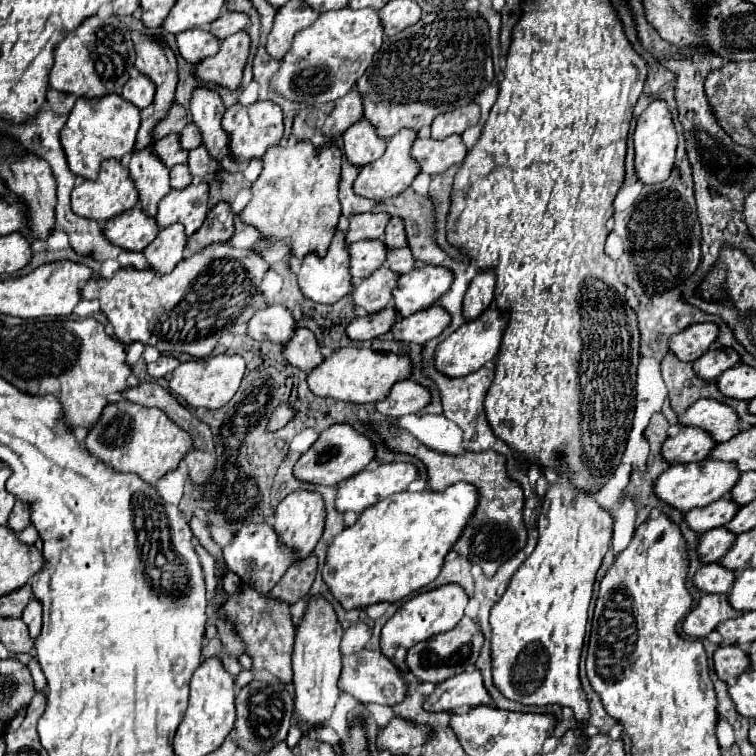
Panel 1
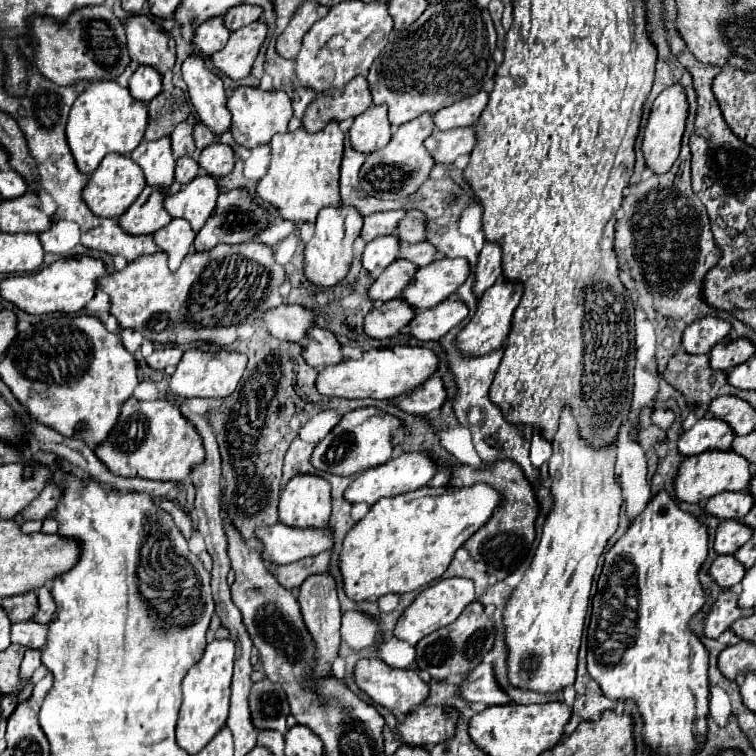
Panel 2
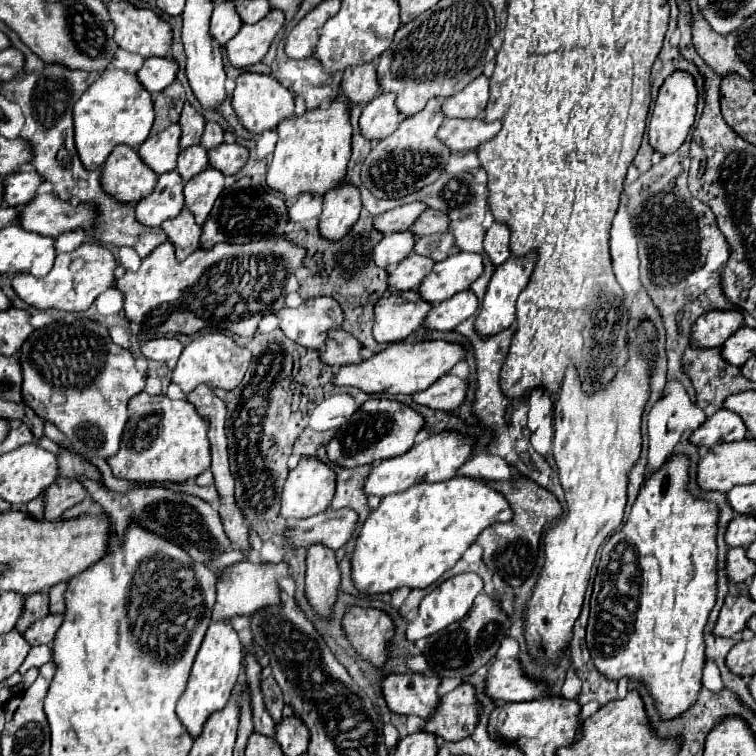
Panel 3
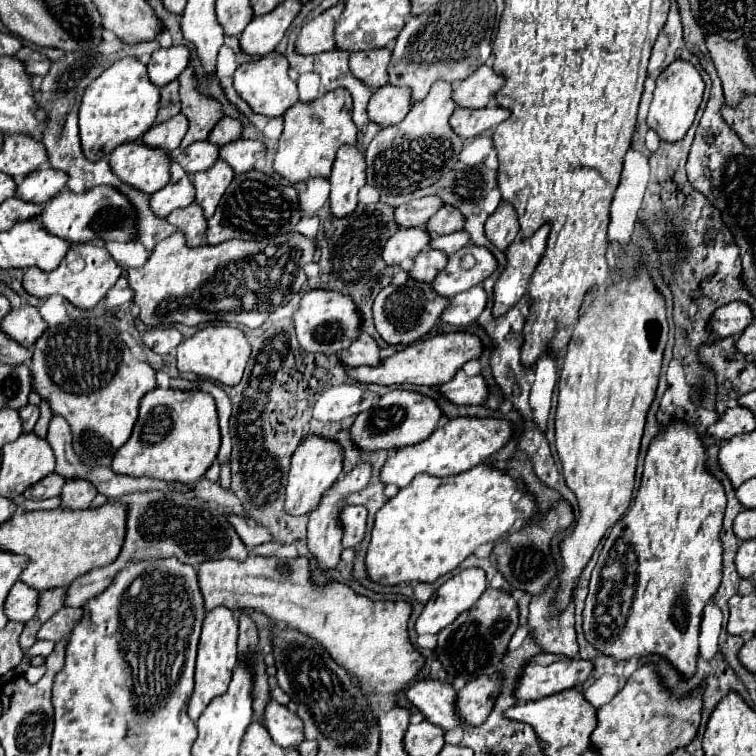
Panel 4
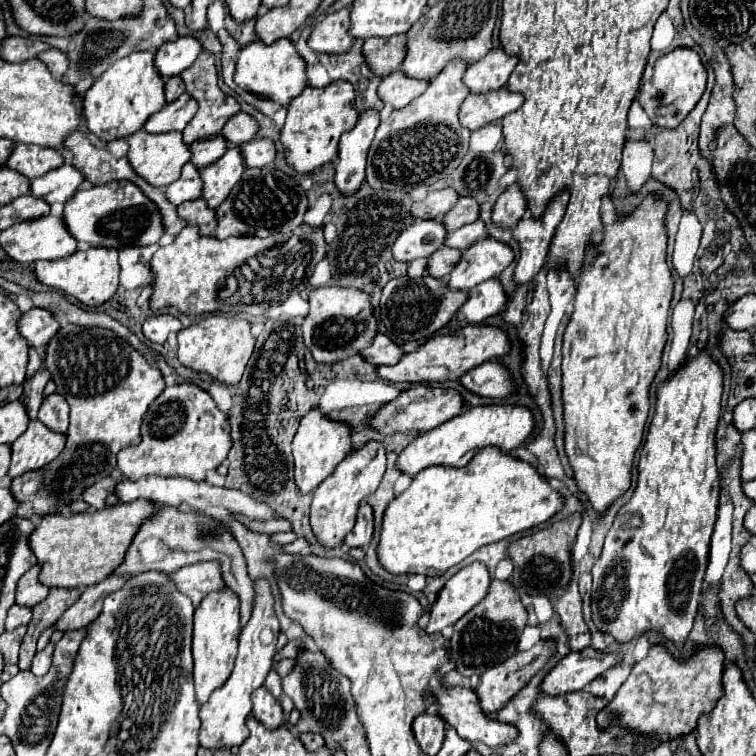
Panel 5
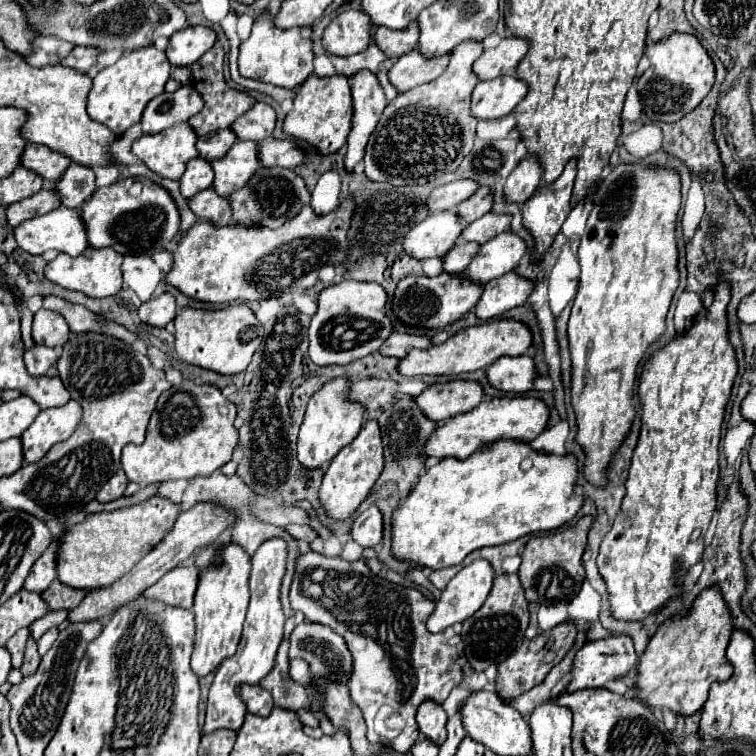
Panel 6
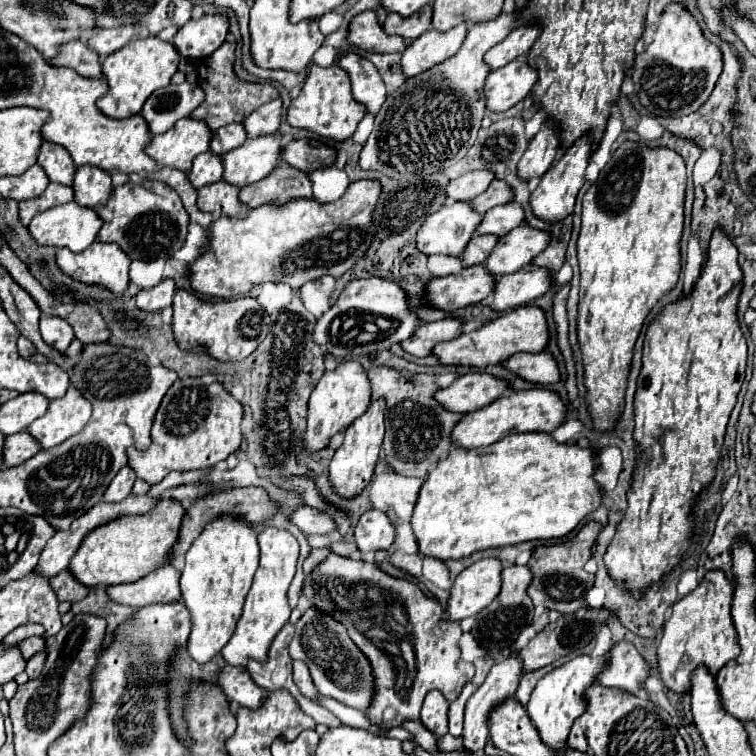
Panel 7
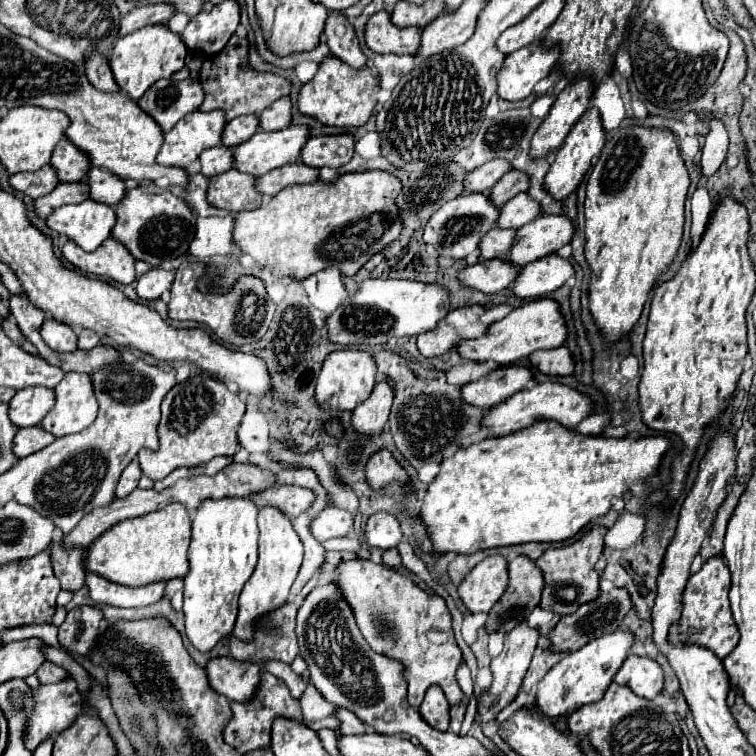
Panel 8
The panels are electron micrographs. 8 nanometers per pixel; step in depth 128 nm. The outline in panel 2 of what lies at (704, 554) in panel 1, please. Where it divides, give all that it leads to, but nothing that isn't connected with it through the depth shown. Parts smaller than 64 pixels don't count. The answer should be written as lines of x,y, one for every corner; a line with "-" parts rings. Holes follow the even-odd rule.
722,520
716,528
714,550
718,554
734,554
740,546
744,546
752,538
754,530
738,520

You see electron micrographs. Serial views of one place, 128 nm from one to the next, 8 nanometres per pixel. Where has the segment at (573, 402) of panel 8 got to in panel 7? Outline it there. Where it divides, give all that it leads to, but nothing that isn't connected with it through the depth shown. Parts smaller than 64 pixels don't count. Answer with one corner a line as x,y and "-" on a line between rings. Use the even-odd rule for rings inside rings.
544,388
514,390
514,392
506,392
496,402
466,414
462,422
458,422
458,426
454,428
452,440
462,448
482,448
502,440
510,432
534,432
534,430
554,432
560,424
566,422
566,416
568,416
568,406
556,392

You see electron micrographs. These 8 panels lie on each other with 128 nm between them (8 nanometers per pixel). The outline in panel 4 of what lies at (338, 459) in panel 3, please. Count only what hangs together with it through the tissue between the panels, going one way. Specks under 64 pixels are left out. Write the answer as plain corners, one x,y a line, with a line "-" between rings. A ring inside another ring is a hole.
392,390
380,398
380,402
358,414
350,434
352,440
362,448
362,450
378,450
378,448
400,448
408,444
416,444
420,440
426,440
438,426
442,418
442,408
436,400
414,392
414,390

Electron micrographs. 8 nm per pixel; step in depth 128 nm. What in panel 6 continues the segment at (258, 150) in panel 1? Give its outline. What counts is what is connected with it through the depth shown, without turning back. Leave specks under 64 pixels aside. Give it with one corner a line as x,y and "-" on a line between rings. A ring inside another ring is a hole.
264,10
260,12
258,20
254,20
250,38
240,44
238,68
240,68
240,74
246,78
264,80
264,82
284,86
284,88
296,88
314,70
314,52
312,52
314,44
308,36
304,36
304,30
308,28
282,30
274,26
274,18
276,18
274,12

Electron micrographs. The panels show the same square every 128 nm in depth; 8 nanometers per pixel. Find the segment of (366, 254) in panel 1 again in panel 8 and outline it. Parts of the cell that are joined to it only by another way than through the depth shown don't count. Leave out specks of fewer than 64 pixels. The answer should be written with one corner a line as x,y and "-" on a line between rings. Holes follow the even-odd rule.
482,192
462,194
446,202
436,214
432,214
432,218
424,228
424,242
432,244
440,256
462,260
470,252
474,252
478,248
478,242
484,238
484,234
496,226
498,214
500,214
500,206
496,206
488,194

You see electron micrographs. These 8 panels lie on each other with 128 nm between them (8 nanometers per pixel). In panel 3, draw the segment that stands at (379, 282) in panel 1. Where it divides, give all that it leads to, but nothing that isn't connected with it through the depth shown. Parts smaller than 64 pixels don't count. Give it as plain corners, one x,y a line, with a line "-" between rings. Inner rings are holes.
410,254
408,258
404,258
388,276
388,286
392,290
416,290
422,284
422,278
426,278
426,274
430,274
434,262
430,262
430,258
422,258
420,254

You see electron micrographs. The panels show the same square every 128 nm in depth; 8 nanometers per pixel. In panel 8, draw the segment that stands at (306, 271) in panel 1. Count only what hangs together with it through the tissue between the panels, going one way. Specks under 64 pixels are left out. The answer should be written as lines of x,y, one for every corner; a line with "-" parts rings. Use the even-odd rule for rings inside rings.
330,10
324,26
324,36
332,56
344,60
352,68
362,68
366,64
366,56
358,46
358,36
352,22
340,10

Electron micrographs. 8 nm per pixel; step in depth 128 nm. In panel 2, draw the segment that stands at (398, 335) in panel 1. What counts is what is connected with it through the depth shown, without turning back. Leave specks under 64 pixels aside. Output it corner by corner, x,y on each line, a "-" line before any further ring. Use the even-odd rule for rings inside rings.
448,298
434,308
416,312
410,322
410,334
418,340
440,340
450,328
468,316
468,306
460,298

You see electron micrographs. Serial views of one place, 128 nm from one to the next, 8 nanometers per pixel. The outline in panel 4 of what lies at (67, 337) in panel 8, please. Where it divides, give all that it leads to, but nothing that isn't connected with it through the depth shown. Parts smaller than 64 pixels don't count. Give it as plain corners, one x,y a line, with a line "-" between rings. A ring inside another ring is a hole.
16,308
2,320
2,330
16,342
20,342
26,348
32,348
36,338
40,338
46,332
48,324
40,316
38,308

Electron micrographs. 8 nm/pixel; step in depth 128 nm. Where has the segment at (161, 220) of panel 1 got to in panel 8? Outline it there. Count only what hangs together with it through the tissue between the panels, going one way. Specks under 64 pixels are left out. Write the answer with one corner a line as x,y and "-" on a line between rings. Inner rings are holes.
298,124
278,132
256,132
234,150
234,168
262,176
284,164
300,160
302,146
310,138
310,126

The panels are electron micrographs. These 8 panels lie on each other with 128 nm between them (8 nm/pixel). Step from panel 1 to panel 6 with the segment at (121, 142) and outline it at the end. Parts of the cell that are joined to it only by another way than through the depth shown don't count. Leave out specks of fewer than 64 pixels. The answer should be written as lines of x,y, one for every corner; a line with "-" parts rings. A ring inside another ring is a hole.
148,46
140,50
132,50
118,58
116,64
102,68
94,76
94,86
88,94
88,114
96,122
108,126
112,132
122,134
132,124
140,122
144,106
158,94
164,92
164,84
170,78
170,60
166,58
166,52

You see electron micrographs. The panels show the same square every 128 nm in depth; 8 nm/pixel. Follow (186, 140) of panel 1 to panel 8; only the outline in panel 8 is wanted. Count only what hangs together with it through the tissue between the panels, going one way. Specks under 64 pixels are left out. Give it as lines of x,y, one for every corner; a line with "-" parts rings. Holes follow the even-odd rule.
290,96
276,100
270,108
260,114
260,128
266,132
276,132
292,124
292,102

